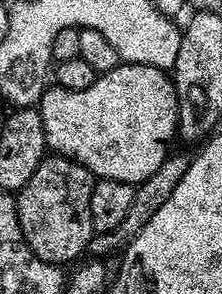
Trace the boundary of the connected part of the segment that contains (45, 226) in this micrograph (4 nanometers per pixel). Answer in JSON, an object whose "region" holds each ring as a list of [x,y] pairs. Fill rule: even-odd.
{"region":[[[46,156],[39,168],[35,168],[31,180],[27,180],[22,190],[16,191],[21,231],[35,256],[48,262],[73,264],[88,251],[95,233],[91,224],[91,188],[94,181],[94,175],[89,173],[88,168],[80,166],[72,158]]]}

